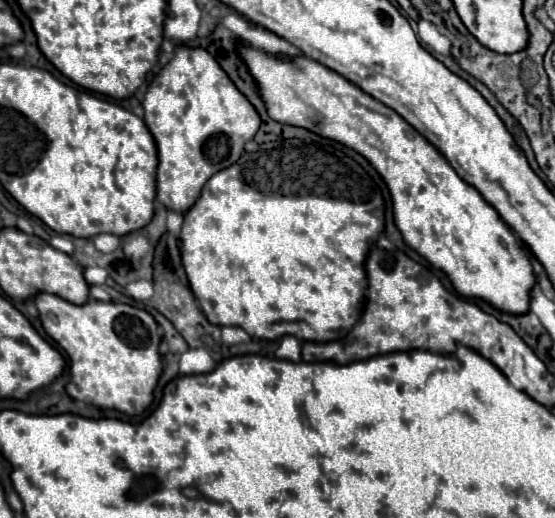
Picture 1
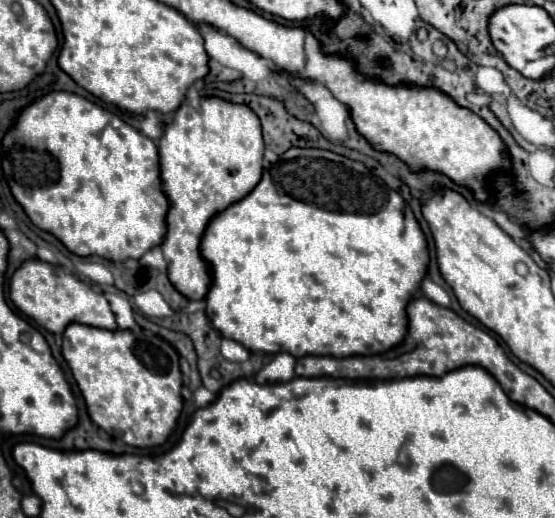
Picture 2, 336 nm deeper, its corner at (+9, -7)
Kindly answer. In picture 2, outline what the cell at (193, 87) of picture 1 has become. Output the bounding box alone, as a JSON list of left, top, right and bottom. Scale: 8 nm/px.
[157,97,263,299]

